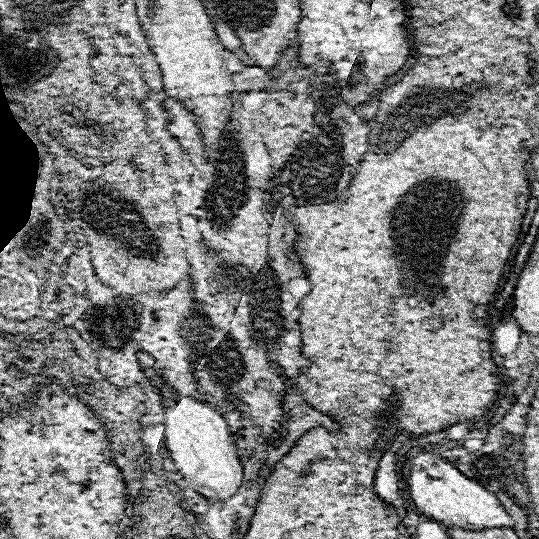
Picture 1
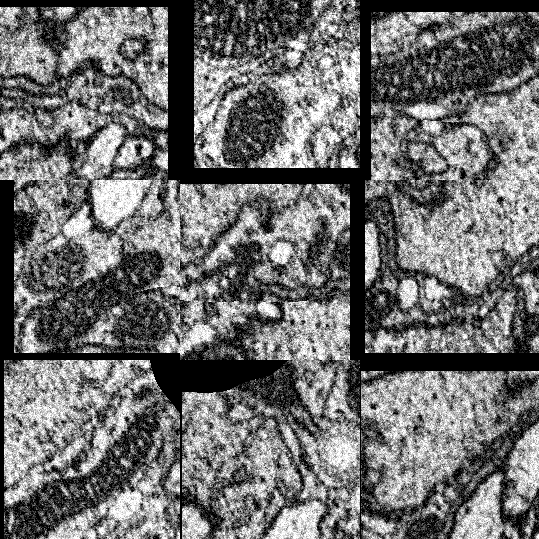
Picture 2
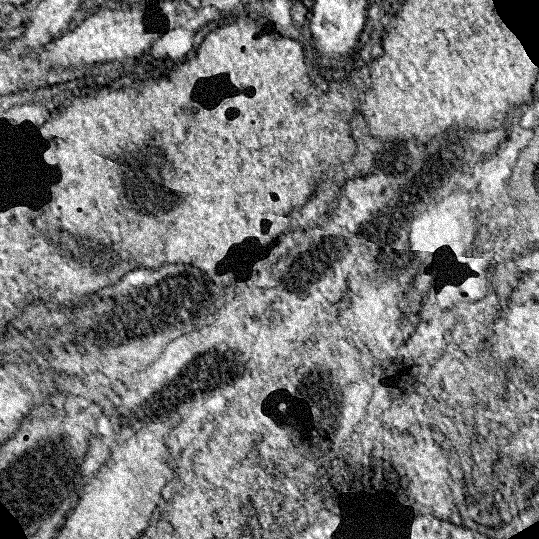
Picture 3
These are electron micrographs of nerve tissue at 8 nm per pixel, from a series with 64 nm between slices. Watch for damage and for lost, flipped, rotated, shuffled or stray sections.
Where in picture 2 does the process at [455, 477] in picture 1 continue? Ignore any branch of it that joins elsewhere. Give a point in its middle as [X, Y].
[531, 463]

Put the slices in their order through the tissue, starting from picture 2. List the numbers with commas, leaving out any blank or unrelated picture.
2, 3, 1

